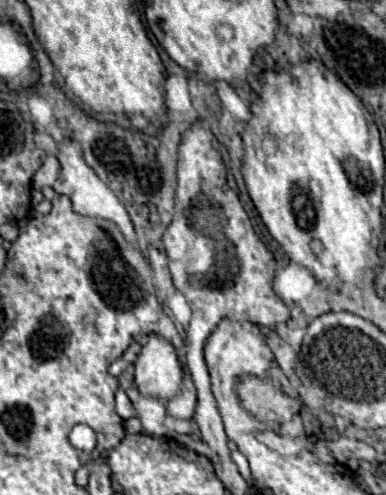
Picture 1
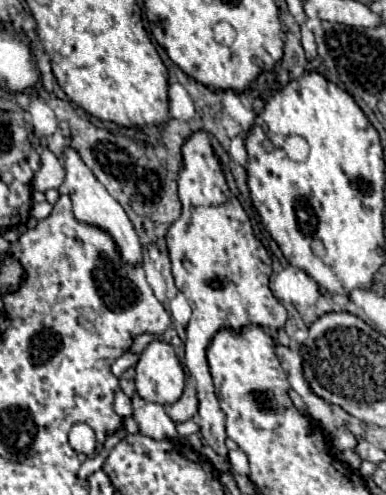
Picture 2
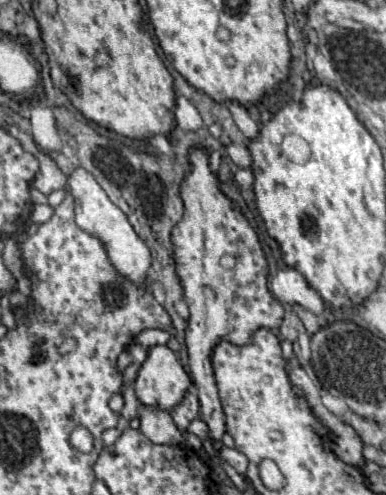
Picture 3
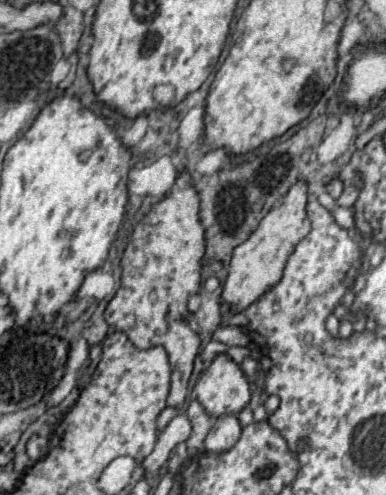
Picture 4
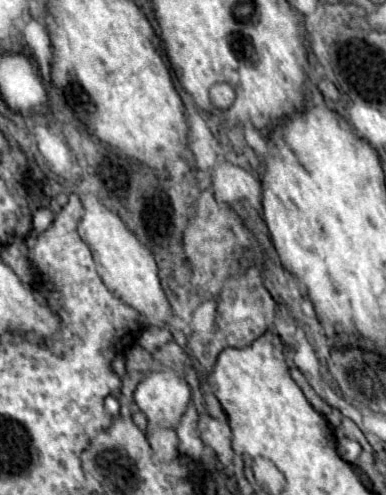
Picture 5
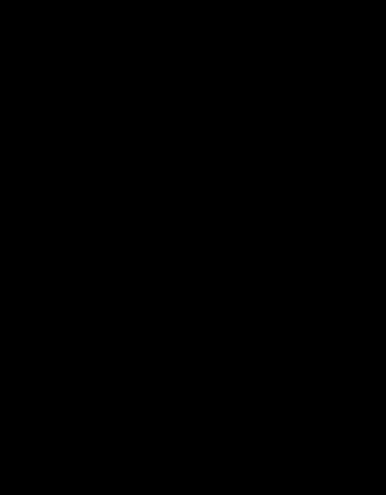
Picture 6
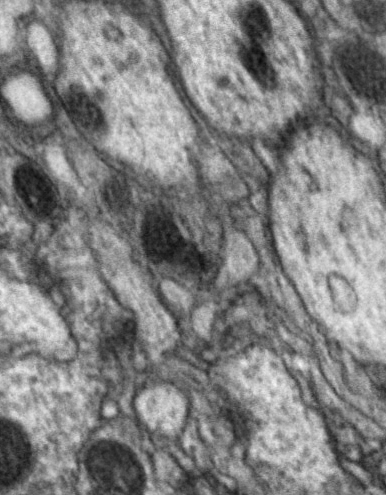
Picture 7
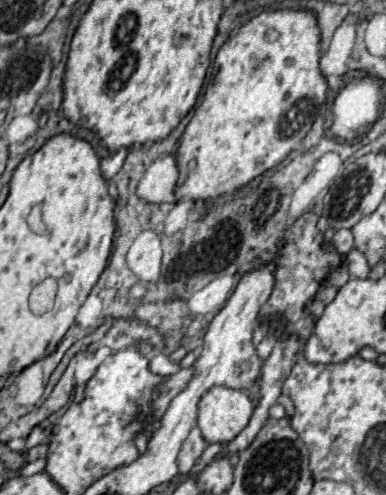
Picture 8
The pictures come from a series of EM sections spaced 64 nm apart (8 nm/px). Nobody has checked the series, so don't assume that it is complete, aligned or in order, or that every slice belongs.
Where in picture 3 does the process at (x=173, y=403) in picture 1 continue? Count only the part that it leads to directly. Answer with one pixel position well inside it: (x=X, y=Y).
(x=183, y=415)

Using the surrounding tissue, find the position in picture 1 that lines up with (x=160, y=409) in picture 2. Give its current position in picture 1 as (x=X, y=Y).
(x=160, y=409)

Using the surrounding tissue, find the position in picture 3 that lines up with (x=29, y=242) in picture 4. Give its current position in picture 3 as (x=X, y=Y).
(x=356, y=242)

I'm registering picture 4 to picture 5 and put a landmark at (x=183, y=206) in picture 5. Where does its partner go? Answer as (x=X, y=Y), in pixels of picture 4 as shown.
(x=202, y=206)

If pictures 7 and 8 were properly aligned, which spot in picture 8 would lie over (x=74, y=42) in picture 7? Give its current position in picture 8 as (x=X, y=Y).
(x=311, y=42)

